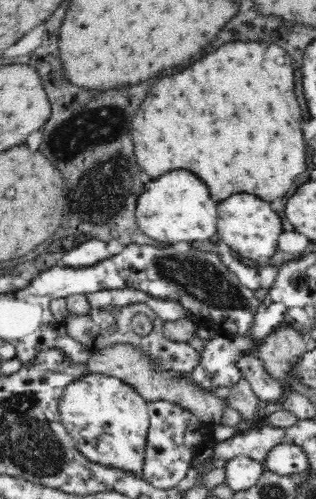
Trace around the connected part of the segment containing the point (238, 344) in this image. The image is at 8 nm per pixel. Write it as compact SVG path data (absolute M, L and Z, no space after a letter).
M217 334L205 341L200 364L192 370L190 377L210 392L218 386L231 388L242 379L242 373L236 367L237 357L250 350L248 339L242 335Z

